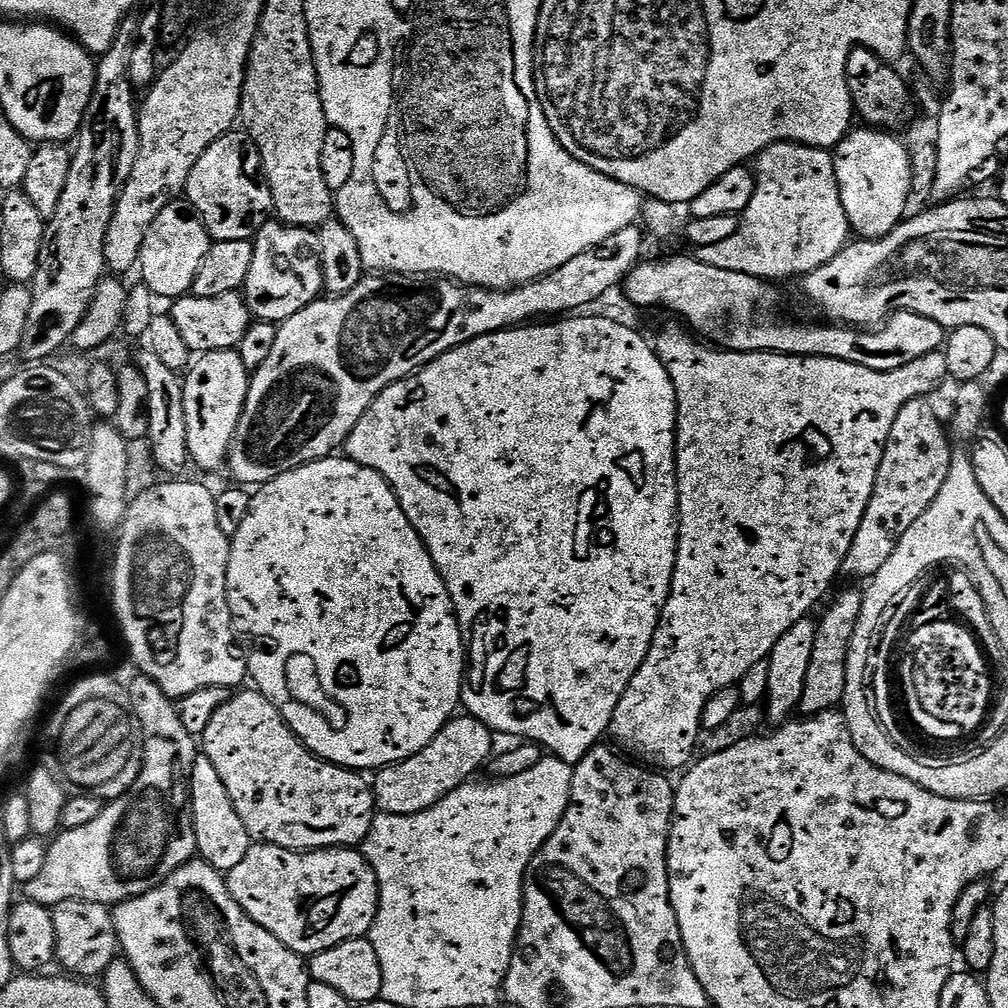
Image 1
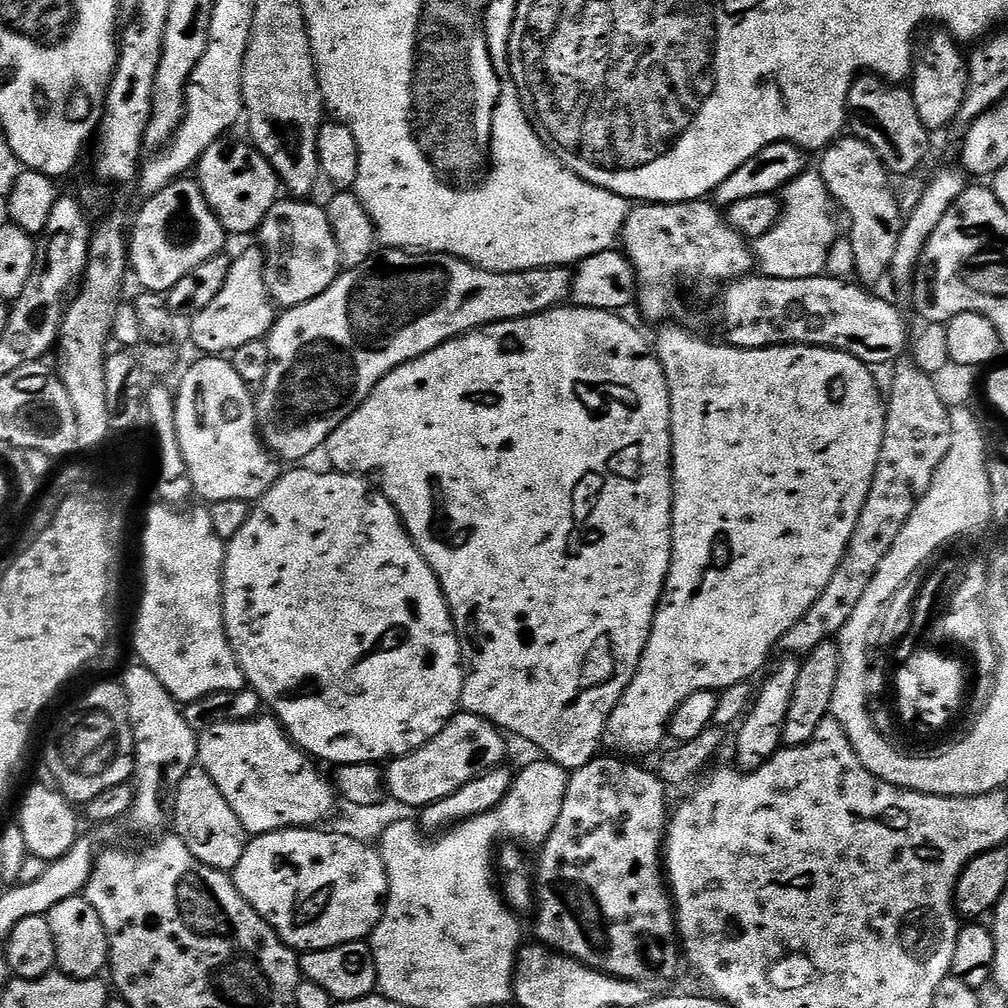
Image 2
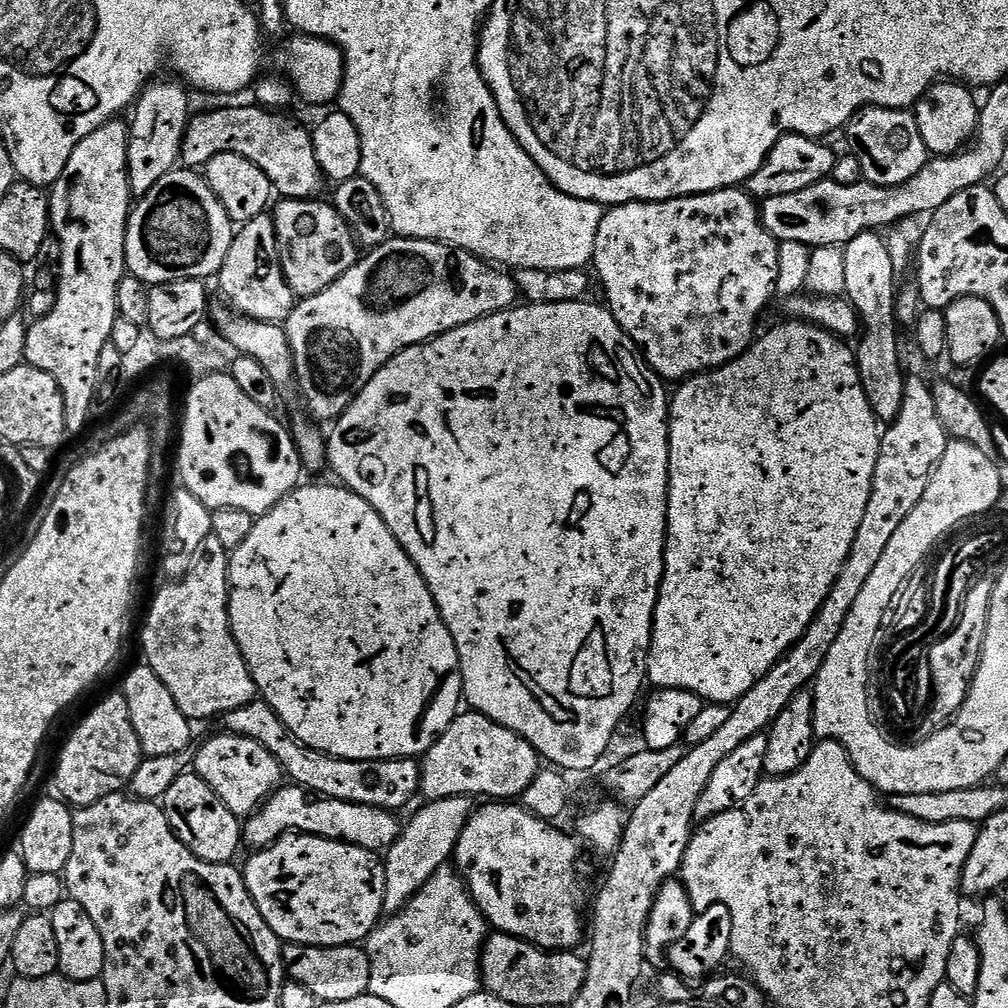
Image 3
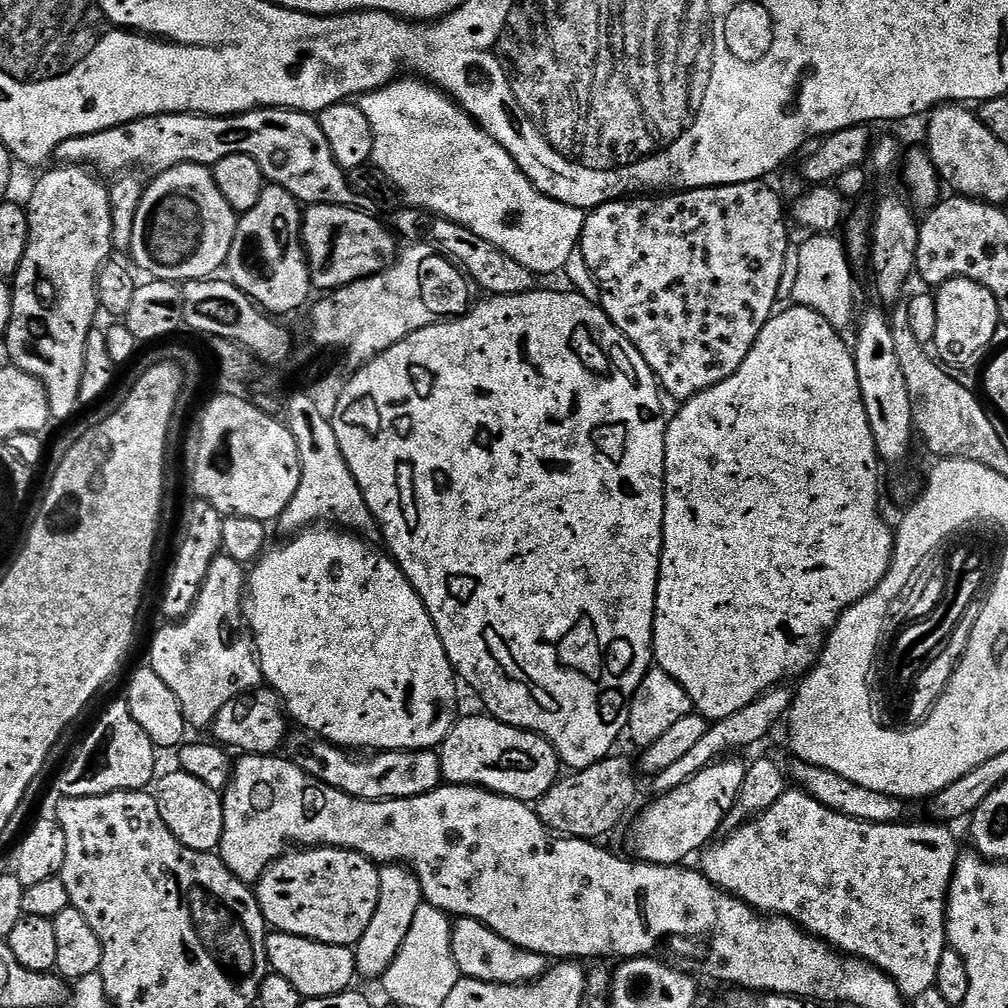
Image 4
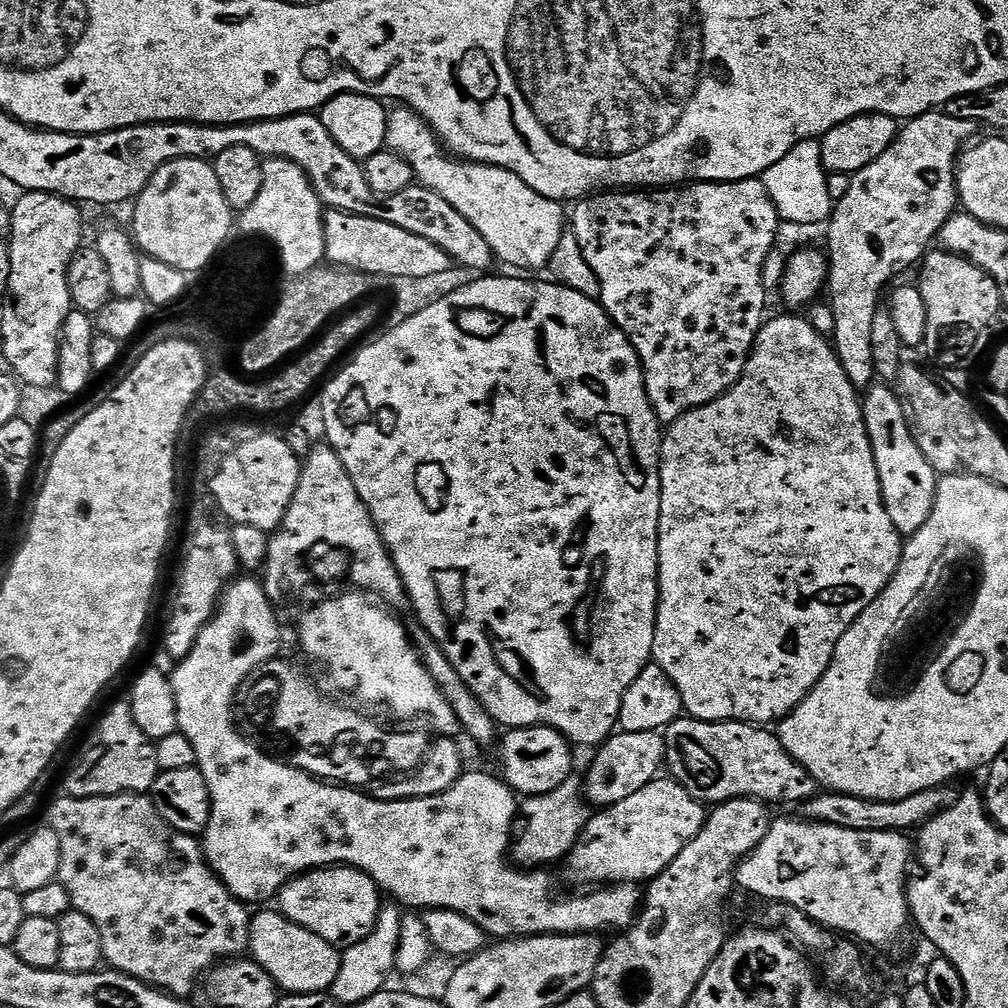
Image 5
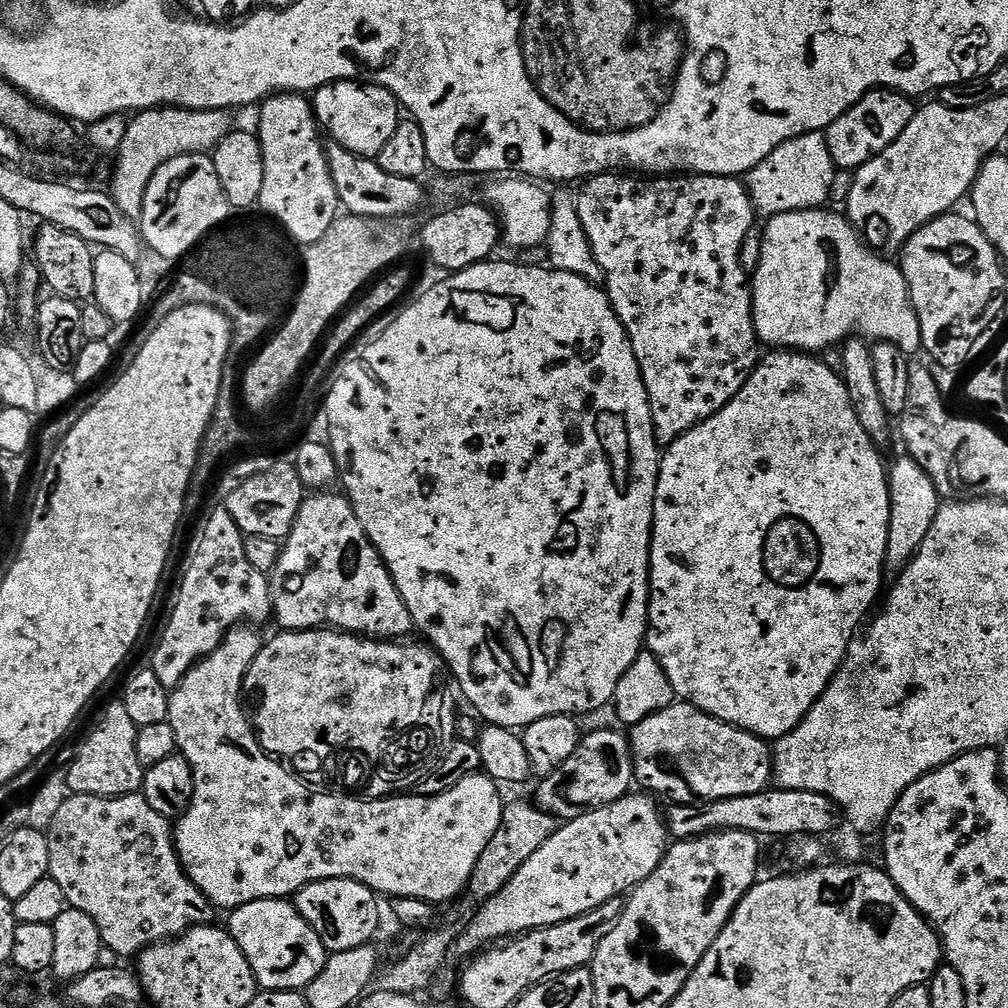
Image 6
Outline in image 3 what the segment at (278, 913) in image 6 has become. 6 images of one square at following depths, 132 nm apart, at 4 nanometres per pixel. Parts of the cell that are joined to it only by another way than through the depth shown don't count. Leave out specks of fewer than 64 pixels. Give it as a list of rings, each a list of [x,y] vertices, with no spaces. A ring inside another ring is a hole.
[[[285,943],[283,949],[287,979],[306,986],[317,1001],[343,1002],[346,998],[358,998],[368,992],[370,958],[363,947],[347,944],[341,948],[315,948],[305,944]]]

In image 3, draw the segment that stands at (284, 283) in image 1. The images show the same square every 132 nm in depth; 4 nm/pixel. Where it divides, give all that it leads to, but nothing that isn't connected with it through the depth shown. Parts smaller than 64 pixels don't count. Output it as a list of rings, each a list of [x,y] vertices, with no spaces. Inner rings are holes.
[[[320,198],[279,201],[271,213],[276,223],[276,237],[280,251],[280,265],[284,280],[298,298],[313,296],[329,288],[346,270],[356,265],[358,245],[352,227],[331,203],[323,204]]]

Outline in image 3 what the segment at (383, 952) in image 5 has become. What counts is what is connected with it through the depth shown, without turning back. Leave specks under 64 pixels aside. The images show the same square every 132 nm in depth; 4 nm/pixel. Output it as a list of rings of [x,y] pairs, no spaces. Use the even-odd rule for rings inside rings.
[[[455,796],[421,803],[421,808],[400,829],[400,837],[387,848],[382,859],[386,870],[385,913],[401,912],[405,906],[430,882],[430,878],[455,857],[458,838],[466,822],[472,817],[474,800],[471,796]]]

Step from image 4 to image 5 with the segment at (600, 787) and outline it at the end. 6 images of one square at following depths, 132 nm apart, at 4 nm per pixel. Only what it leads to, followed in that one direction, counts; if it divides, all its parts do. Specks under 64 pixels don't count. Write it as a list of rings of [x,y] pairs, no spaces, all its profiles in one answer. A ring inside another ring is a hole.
[[[570,778],[554,790],[541,796],[521,799],[514,825],[514,839],[510,845],[510,856],[521,869],[536,870],[555,860],[563,861],[571,847],[582,834],[590,819],[589,805],[582,791],[581,781]]]

